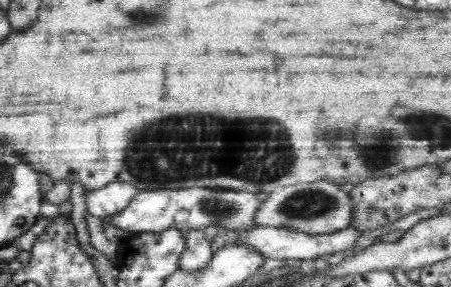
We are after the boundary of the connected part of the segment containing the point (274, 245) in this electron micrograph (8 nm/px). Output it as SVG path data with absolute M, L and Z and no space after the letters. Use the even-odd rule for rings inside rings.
M256 226L252 229L245 229L235 243L247 244L247 246L259 250L259 252L263 254L263 257L302 261L304 259L322 258L323 255L333 255L333 253L347 251L347 249L351 249L351 247L357 243L359 235L361 235L361 233L357 231L357 228L353 228L353 226L349 226L345 231L339 230L324 234L310 234L271 226Z

